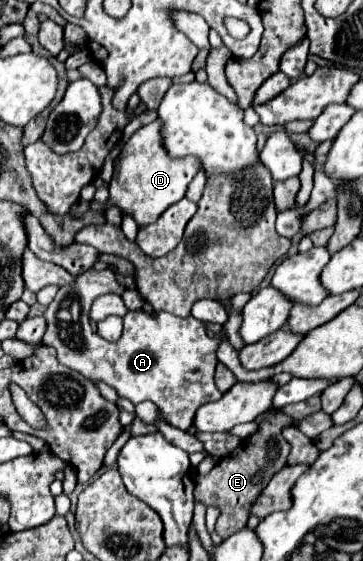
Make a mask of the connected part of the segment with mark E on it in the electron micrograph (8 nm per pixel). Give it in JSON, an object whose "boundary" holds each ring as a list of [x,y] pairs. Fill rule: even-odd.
{"boundary":[[[275,408],[269,410],[253,436],[245,438],[229,456],[223,456],[209,474],[195,476],[195,502],[203,502],[205,506],[219,508],[215,532],[221,538],[229,538],[233,532],[246,526],[251,516],[249,508],[253,506],[253,500],[263,492],[271,476],[277,474],[287,464],[287,456],[291,448],[289,442],[281,436],[281,428],[289,424],[293,424],[293,418],[289,418],[281,410]]]}

